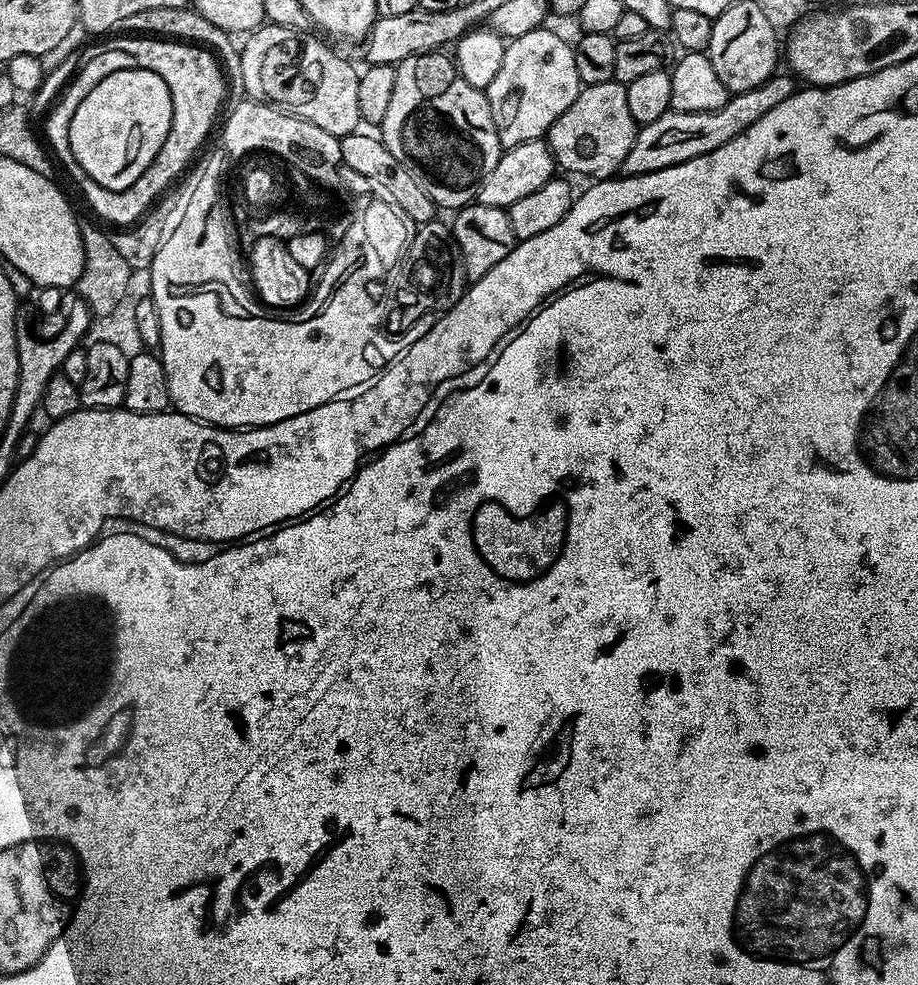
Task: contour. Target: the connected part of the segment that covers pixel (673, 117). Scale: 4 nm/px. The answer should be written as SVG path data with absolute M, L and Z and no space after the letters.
M777 74L771 76L766 82L762 82L762 86L754 90L729 95L727 102L717 112L673 112L669 110L666 114L662 114L662 118L643 125L637 131L634 146L630 146L630 154L626 154L620 172L626 176L650 174L663 168L678 166L682 162L690 162L690 158L710 154L718 150L718 146L726 146L730 138L745 132L751 124L758 122L758 118L762 118L762 114L774 110L778 102L786 102L786 98L790 98L797 92L797 81L791 75L788 76Z

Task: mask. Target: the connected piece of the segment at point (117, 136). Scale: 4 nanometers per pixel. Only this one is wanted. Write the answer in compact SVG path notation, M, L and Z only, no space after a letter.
M123 68L98 82L98 86L82 98L82 106L74 110L74 118L70 118L70 150L79 166L99 185L112 191L126 190L154 162L158 150L162 150L162 142L170 131L171 117L172 103L166 82L145 68Z

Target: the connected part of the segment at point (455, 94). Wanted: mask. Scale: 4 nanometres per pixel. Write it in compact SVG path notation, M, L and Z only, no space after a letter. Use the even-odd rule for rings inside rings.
M443 51L423 52L411 56L396 65L394 95L390 97L390 106L386 109L386 118L378 125L378 135L386 150L414 174L416 181L426 190L426 194L441 209L459 210L465 204L475 201L482 186L482 178L498 166L501 154L498 130L494 126L494 114L490 114L490 102L487 91L470 86L466 78L456 69L455 59L451 55L443 56Z

